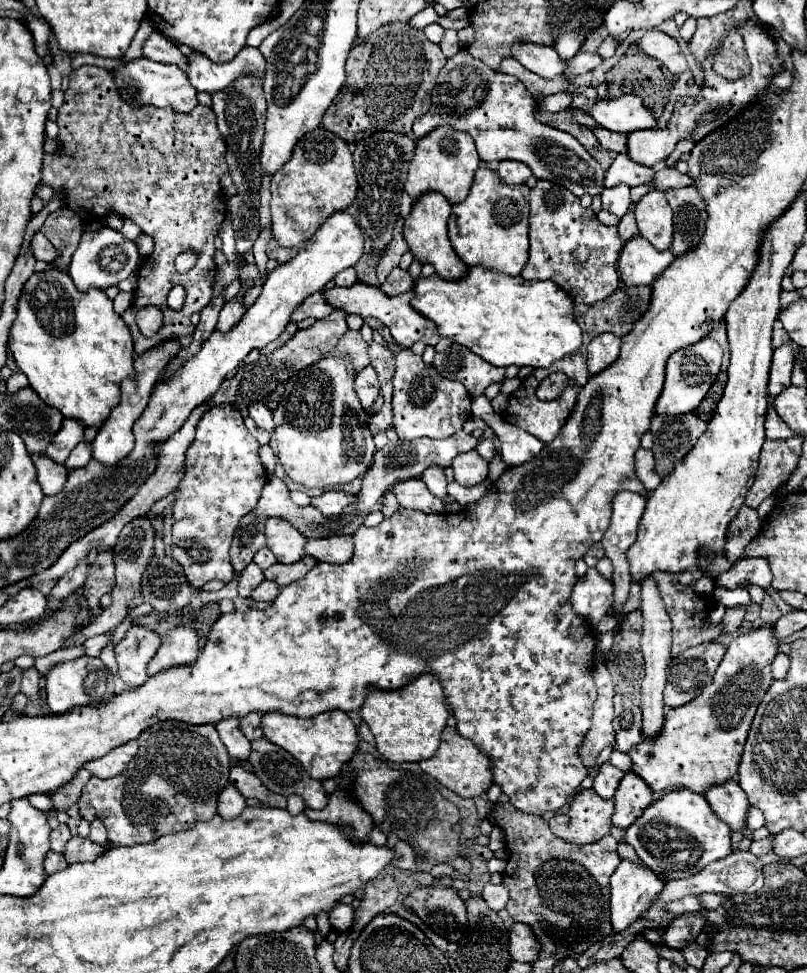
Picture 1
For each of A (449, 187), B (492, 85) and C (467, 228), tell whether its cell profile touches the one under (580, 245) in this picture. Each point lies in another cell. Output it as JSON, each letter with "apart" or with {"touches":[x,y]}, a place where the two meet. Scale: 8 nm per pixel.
{"A":"apart","B":{"touches":[560,185]},"C":{"touches":[528,231]}}

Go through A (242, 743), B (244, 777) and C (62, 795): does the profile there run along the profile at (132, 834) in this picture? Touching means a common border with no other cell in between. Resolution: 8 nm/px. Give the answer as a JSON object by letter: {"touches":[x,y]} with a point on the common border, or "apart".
{"A":{"touches":[223,743]},"B":{"touches":[228,773]},"C":{"touches":[83,788]}}

